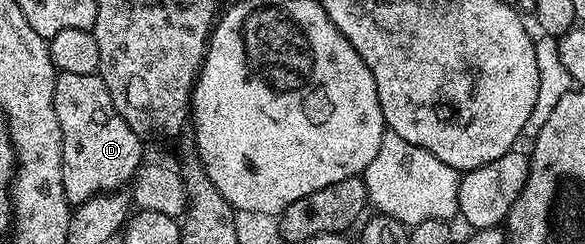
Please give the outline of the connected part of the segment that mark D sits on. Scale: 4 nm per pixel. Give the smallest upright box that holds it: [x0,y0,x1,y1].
[54,72,143,204]

